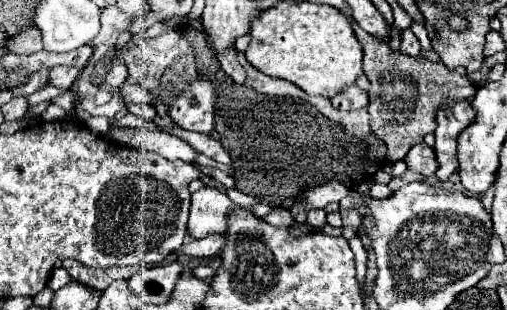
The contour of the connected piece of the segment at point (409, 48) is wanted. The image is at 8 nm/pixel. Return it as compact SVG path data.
M409 30L409 40L405 38L405 34L403 34L403 42L401 42L401 50L405 52L405 54L413 54L413 56L419 56L419 50L421 50L421 46L419 46L419 40L417 40L417 36Z

